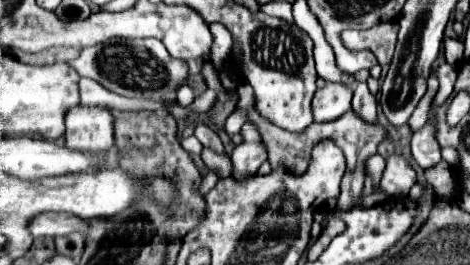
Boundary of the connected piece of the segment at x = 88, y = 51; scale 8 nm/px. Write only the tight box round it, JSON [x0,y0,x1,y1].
[69,38,189,98]

